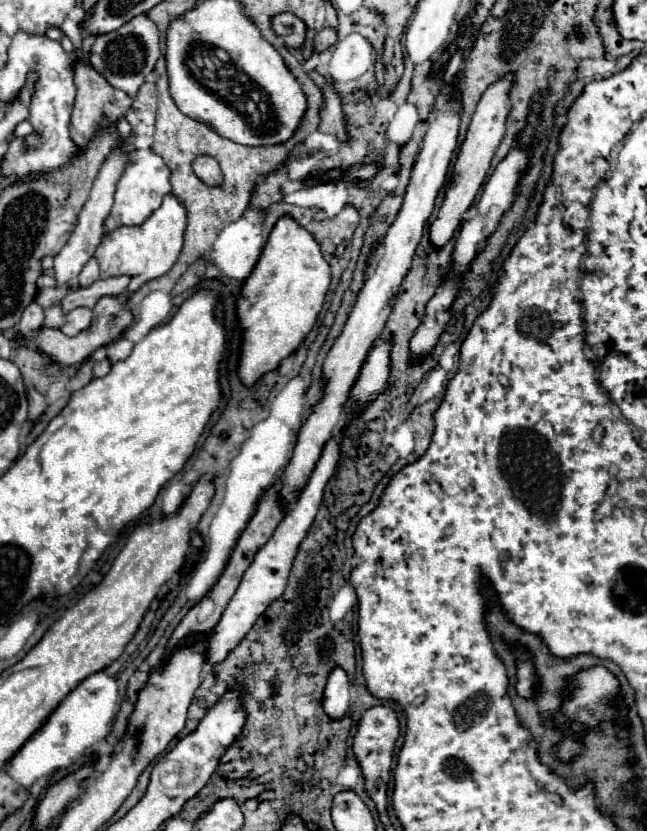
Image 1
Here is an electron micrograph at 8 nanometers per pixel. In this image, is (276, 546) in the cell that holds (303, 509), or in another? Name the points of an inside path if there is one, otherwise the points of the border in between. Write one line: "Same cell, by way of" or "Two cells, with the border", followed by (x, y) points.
Same cell, by way of (294, 529)

